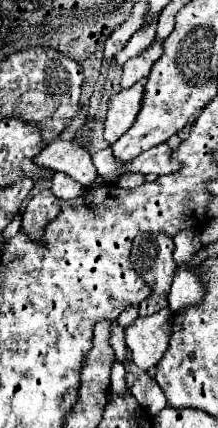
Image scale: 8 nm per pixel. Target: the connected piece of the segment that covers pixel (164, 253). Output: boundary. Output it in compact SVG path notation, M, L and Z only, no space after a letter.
M162 233L136 235L132 243L132 267L150 287L150 297L144 299L138 307L140 317L154 315L156 311L168 307L168 287L172 285L176 263L172 259L174 243L172 237Z

